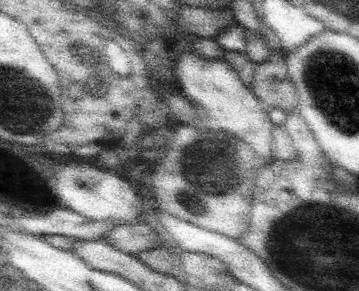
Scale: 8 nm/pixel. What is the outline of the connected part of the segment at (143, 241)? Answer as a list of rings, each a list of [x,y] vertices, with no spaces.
[[[135,223],[135,225],[121,225],[121,227],[113,227],[109,231],[107,237],[103,237],[103,241],[107,239],[107,243],[115,249],[121,249],[125,253],[131,255],[139,255],[141,251],[149,251],[159,247],[159,237],[157,233],[147,225],[147,223]]]

